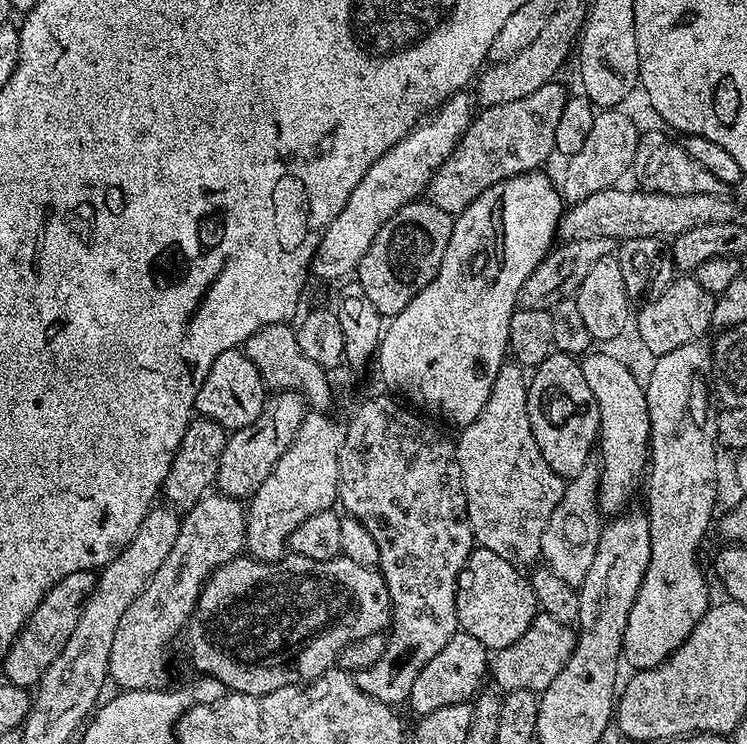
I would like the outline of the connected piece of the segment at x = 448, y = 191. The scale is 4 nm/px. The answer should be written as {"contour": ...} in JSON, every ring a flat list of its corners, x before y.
{"contour":[[553,82,543,84,534,94,526,94,526,98,477,111,455,150,430,178,426,189,428,203,438,206,438,210,458,214,466,210,482,190,523,172,543,169,548,155,556,151,555,131,569,97,560,82]]}

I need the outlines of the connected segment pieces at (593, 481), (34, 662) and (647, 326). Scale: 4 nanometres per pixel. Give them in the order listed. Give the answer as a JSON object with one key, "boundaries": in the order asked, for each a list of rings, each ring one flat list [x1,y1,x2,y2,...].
{"boundaries":[[[590,462,582,474,567,481,558,506,554,506,554,514,550,514,550,522,546,522,546,530,540,539,543,563,554,574,558,574,558,578,570,585,579,586,586,578,586,570,590,570,594,563,594,550,598,546,601,527,600,465]],[[95,571,66,574,66,578,55,584,44,595,42,602,38,602,34,614,30,614,30,618,21,626,6,658,2,661,3,679,7,683,19,688,35,689,46,670,50,670,50,662,54,662,54,658,62,654,70,634,74,634,74,626,78,626,78,618,82,618,82,610,94,590,96,577]],[[684,274,673,279,662,294,653,296,643,305,640,313,635,313,634,328,644,343,644,348,649,352,649,357,655,358,662,354,670,354,670,350,678,350,678,346,697,343,712,328,711,315,717,297,711,292,702,290,698,282,691,275]]]}

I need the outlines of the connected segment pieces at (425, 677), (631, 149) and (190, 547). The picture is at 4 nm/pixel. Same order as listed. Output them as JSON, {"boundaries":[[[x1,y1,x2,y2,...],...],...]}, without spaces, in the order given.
{"boundaries":[[[458,630,454,634,454,638,450,638,450,642,446,642,446,646,442,646,440,653,434,654,434,658,430,658,430,662,426,662,426,666,422,666,422,674,418,674,414,687,410,689,410,698,406,702,407,707,412,707,416,711,415,715,421,717,426,714,434,714,434,710,442,710,442,706,467,704,477,692,481,691,483,684,480,683,486,680,489,672,489,649,484,648,482,642,478,642,478,638]],[[600,110,595,115,582,150,567,157,565,163,568,165,564,168,562,196,569,205,582,202,582,198,590,198,590,194,598,194,598,190,617,187,621,183,620,179,629,175,636,157,642,132,641,129,636,129,635,122,624,110]],[[219,494,202,497,193,508,183,513,178,539,174,541,166,562,158,566,158,574,154,574,142,594,126,606,126,614,122,614,118,621,108,667,111,683,116,683,117,689,125,692,147,688,160,690,169,683,168,651,183,633,200,592,214,570,245,551,247,521,246,508,241,501]]]}

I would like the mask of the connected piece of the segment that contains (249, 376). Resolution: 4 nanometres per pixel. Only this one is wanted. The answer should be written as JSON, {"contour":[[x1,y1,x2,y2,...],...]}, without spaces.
{"contour":[[231,348,214,358,210,374,206,374,202,390,198,390,195,411,205,420,217,420,225,430,235,430,250,426,250,422,262,414,265,403,266,389,258,366,254,366,240,348]]}

